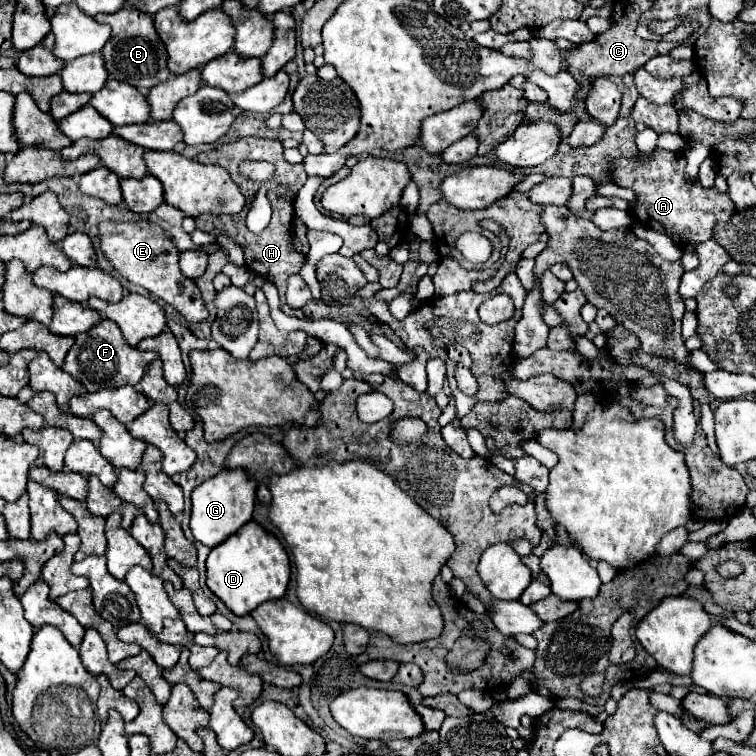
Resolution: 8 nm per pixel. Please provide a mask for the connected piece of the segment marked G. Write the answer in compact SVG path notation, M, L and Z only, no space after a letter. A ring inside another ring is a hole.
M224 468L208 482L196 486L192 492L192 516L190 516L190 528L194 538L206 544L208 548L218 546L218 542L224 542L252 518L254 498L256 498L256 480L252 480L240 468L236 470Z

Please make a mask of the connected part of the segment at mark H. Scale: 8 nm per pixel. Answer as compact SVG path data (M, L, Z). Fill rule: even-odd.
M270 198L270 204L272 204L272 220L270 220L270 224L268 224L260 234L252 234L252 232L246 228L246 224L244 224L244 218L246 218L246 212L248 212L250 204L246 204L246 208L244 208L240 214L232 214L232 216L202 214L200 218L196 218L196 226L198 226L200 230L204 230L206 234L212 234L212 236L216 236L216 234L226 234L226 236L230 236L232 240L236 240L236 242L242 246L242 250L244 250L248 270L254 272L254 274L258 274L258 276L262 276L262 278L266 278L268 282L272 282L272 284L278 288L278 292L280 292L281 310L288 316L306 318L306 314L304 314L301 309L290 308L285 300L287 289L286 280L288 280L288 276L298 274L300 268L302 268L304 262L306 262L302 254L298 254L296 250L292 250L292 236L290 236L292 216L294 216L294 214L292 214L292 206L290 206L288 200L282 202L282 200L278 200L278 198Z

